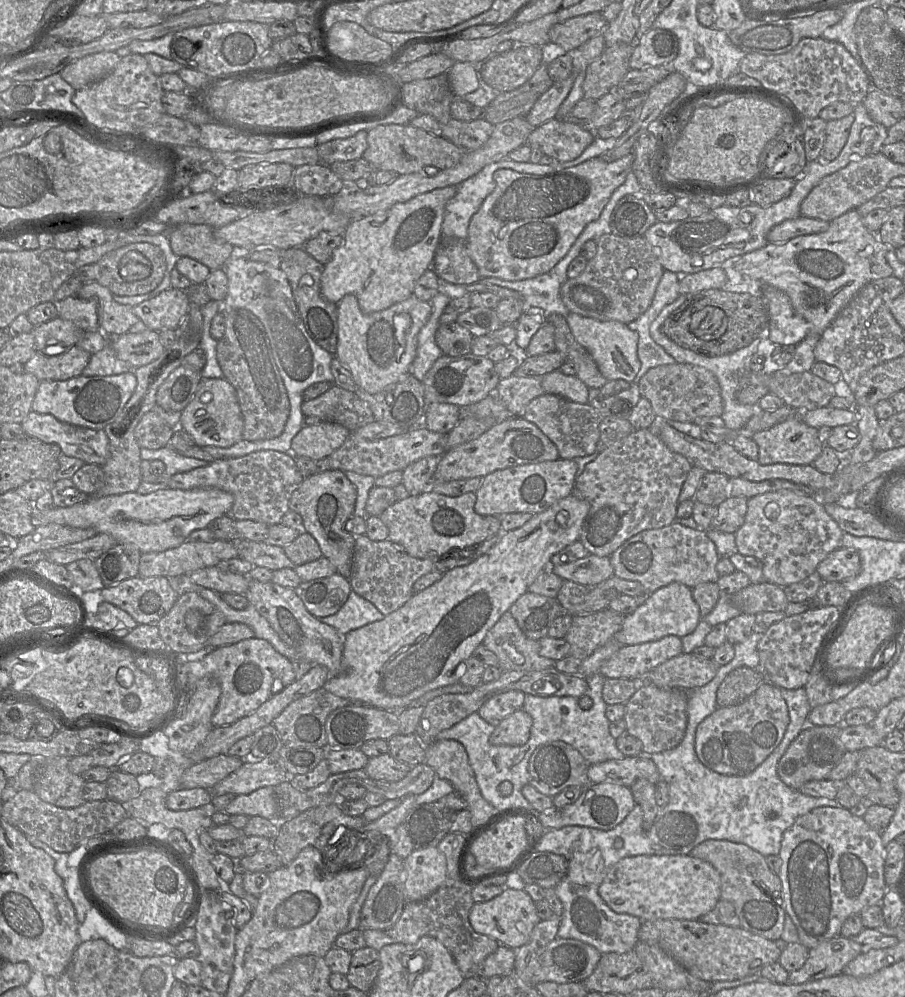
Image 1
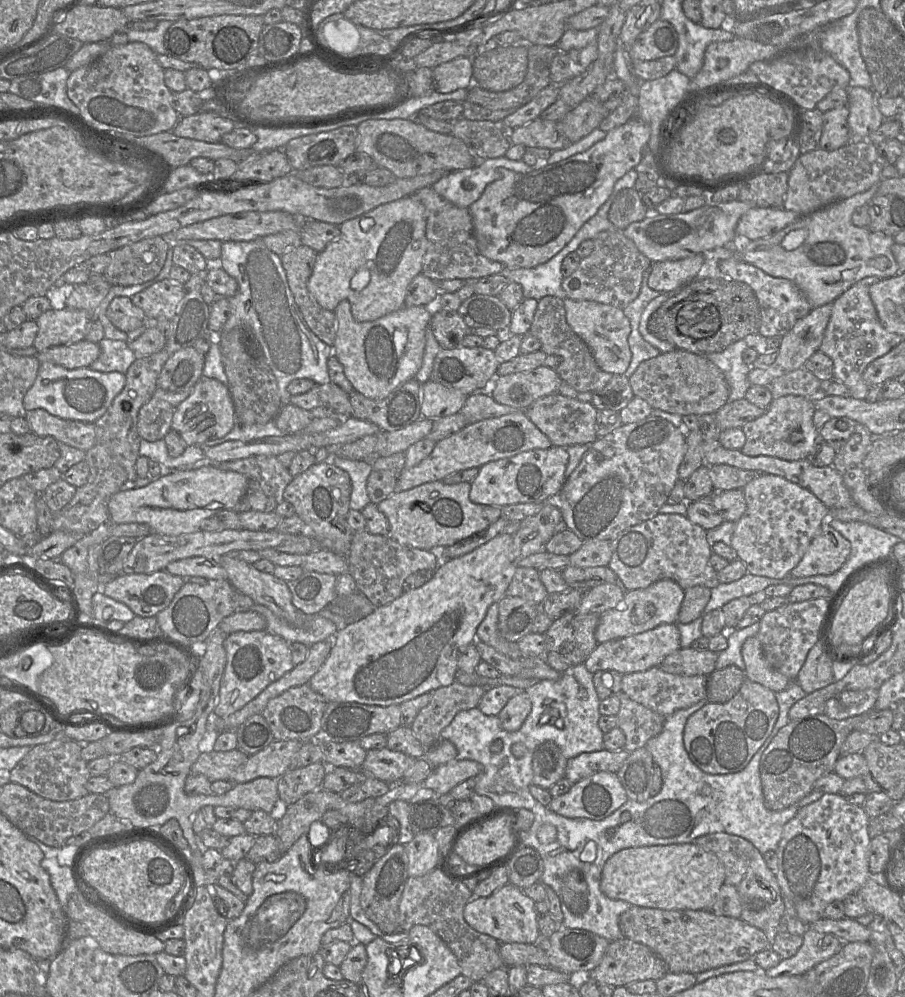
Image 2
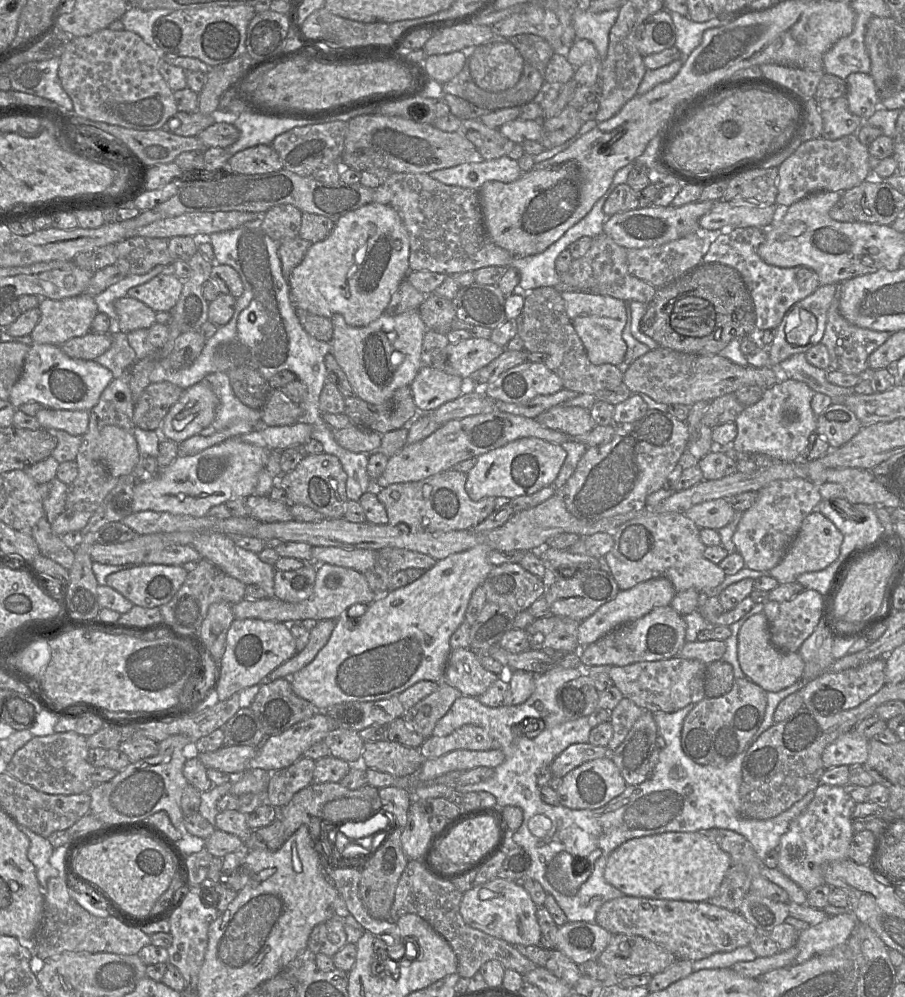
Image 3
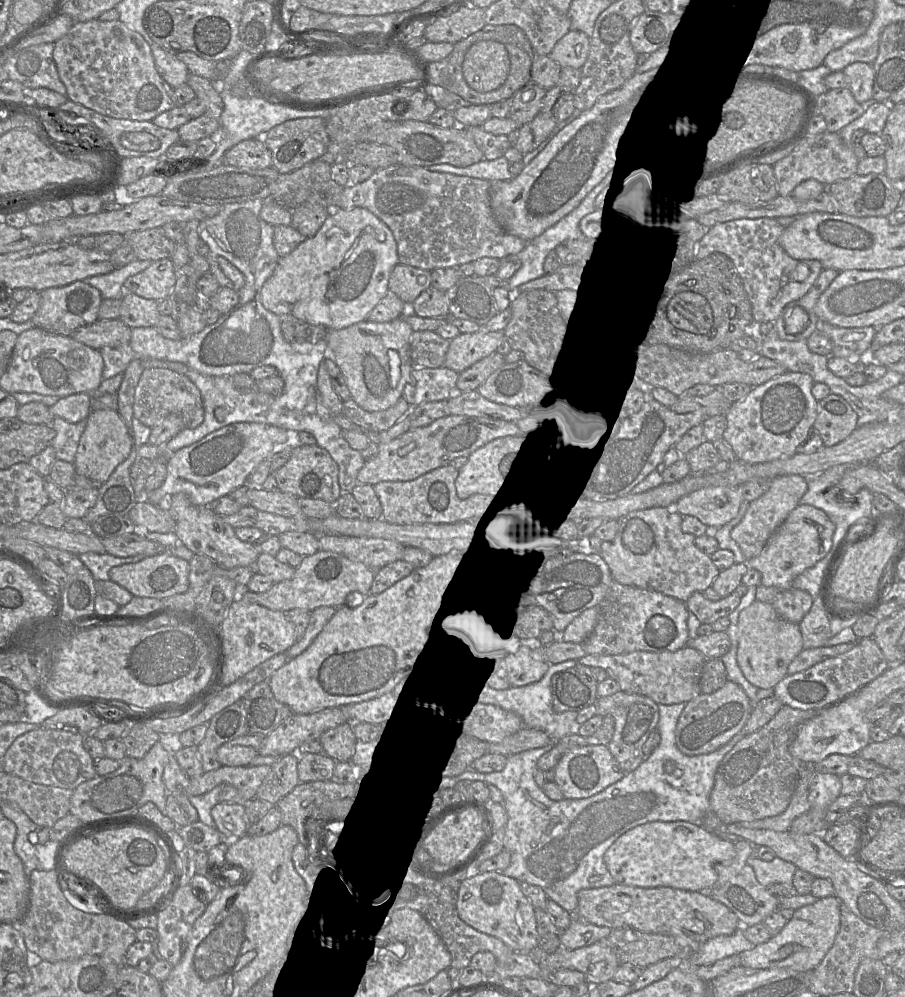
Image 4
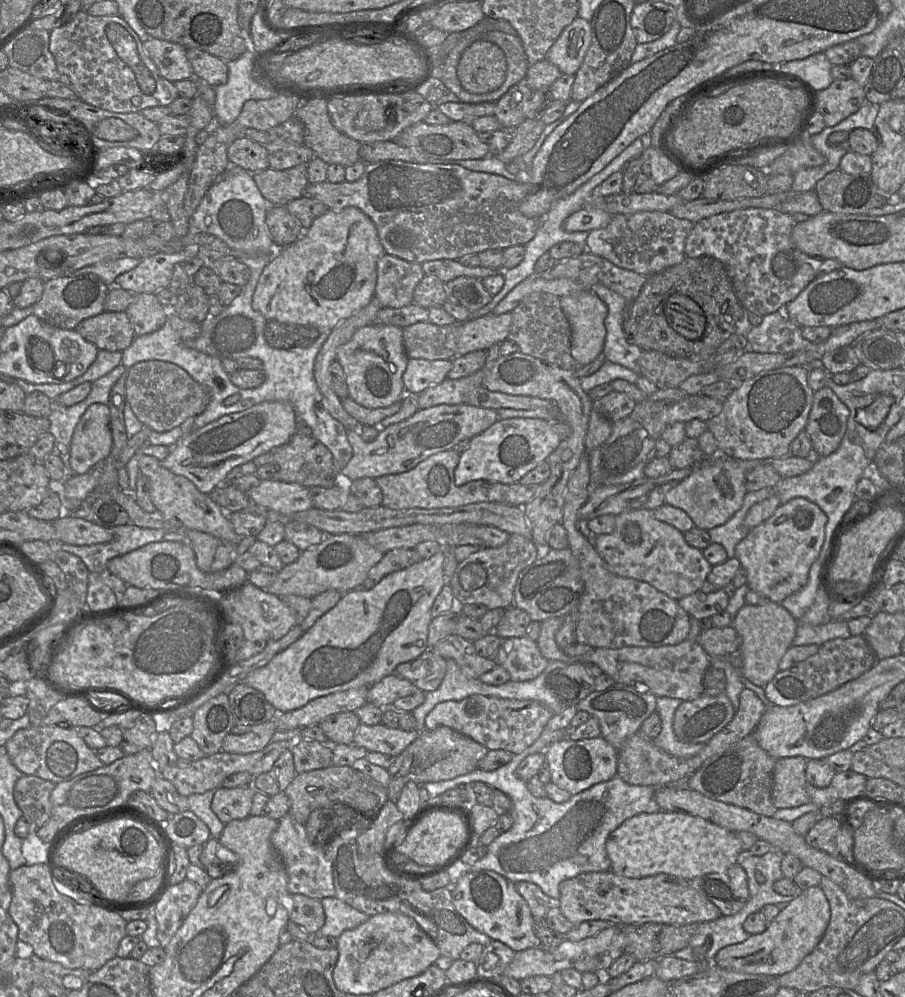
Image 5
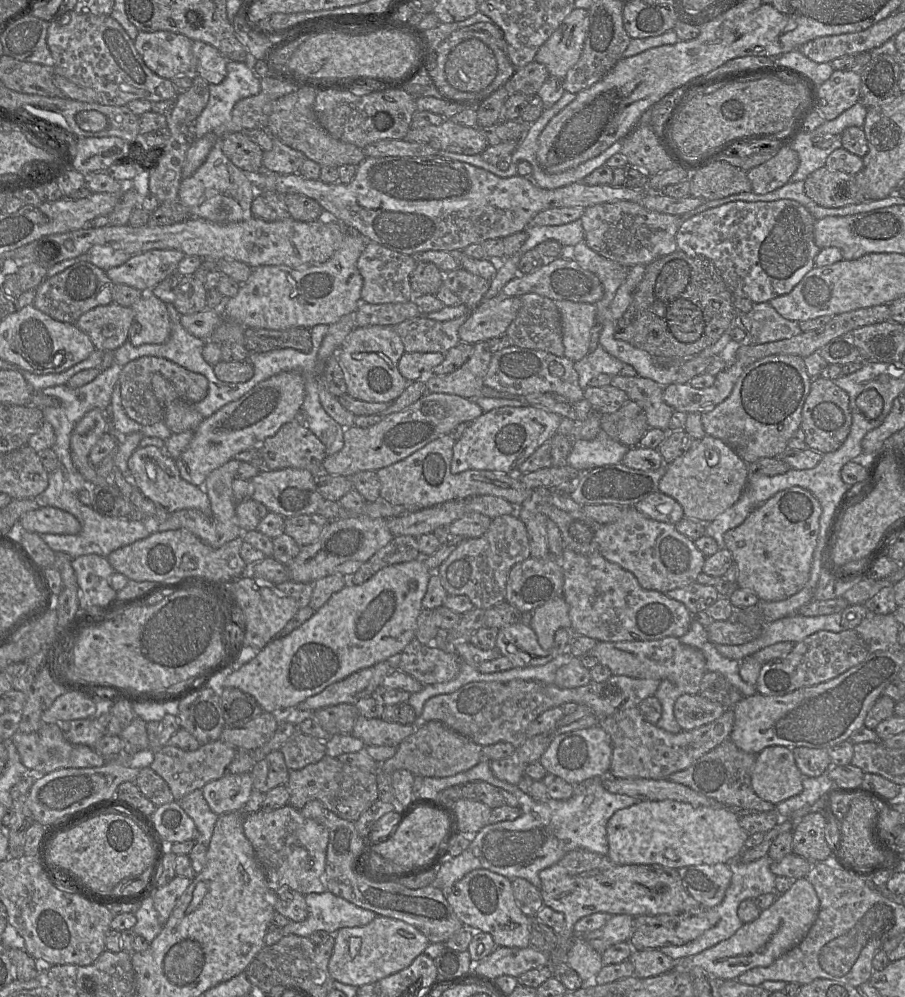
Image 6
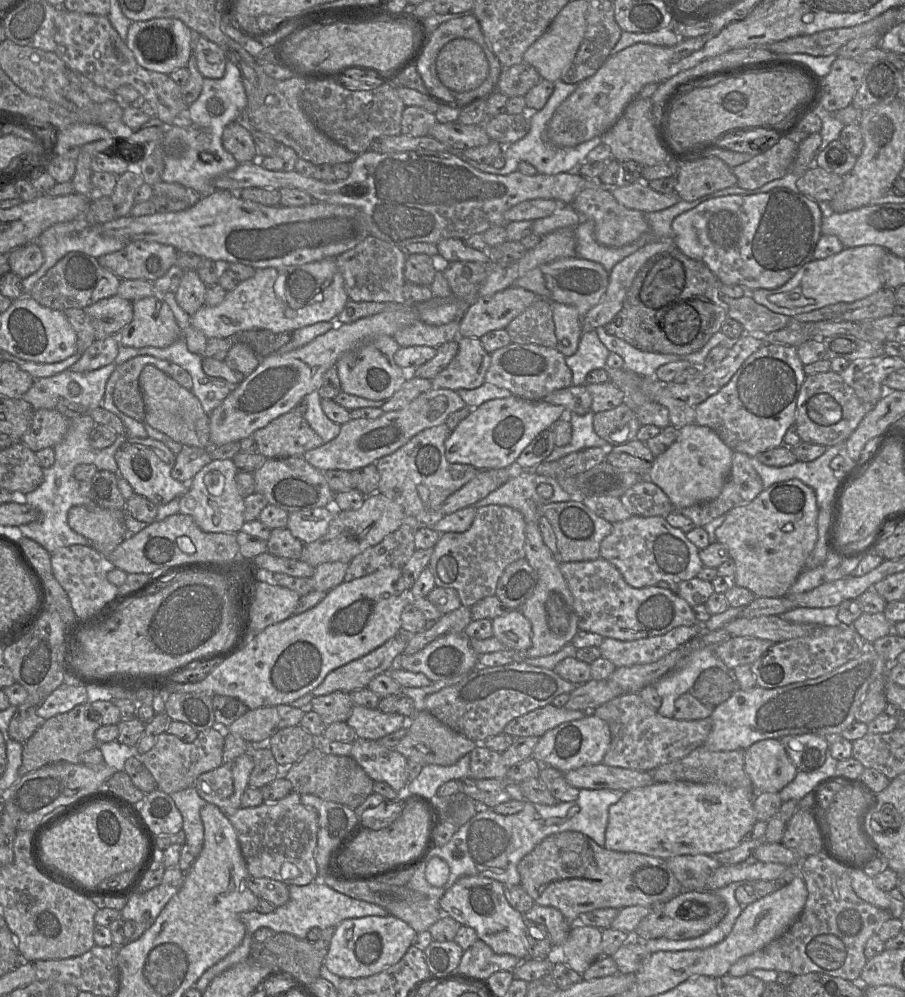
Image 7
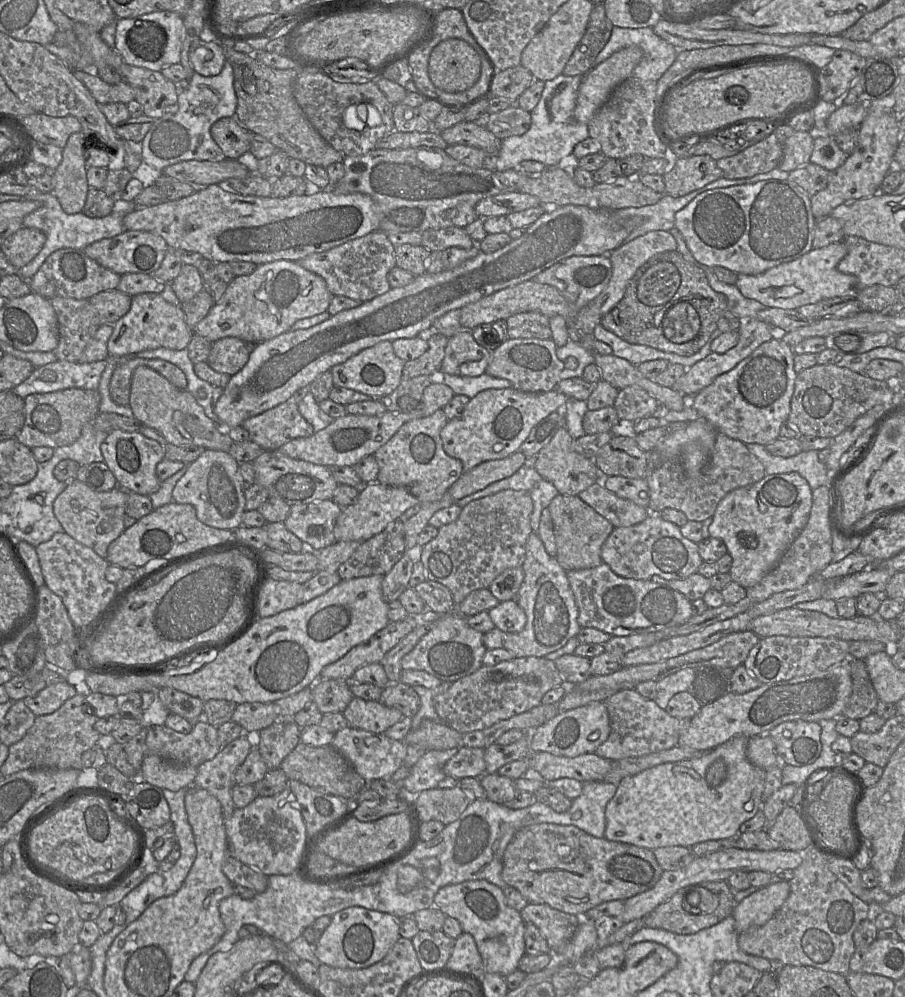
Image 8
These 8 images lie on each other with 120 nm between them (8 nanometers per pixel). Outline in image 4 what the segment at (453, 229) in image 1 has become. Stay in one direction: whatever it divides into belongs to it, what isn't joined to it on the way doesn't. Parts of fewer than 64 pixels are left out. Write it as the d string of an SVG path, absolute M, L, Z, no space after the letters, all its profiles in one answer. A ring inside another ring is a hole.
M503 156L495 160L484 159L467 167L457 167L451 164L435 164L427 169L435 172L485 179L492 182L513 179L514 175L510 172L509 166L510 162Z

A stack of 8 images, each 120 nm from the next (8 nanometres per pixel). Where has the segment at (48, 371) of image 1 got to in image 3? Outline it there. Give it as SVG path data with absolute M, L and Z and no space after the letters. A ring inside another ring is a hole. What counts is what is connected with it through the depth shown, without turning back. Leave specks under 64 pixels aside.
M94 333L75 337L63 343L60 348L69 357L82 360L96 360L112 343L111 333Z

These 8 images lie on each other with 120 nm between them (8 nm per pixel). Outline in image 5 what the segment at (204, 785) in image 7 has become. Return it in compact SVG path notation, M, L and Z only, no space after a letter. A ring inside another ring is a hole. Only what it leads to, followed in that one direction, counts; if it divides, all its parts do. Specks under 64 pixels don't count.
M252 784L236 788L218 787L211 801L211 810L224 824L244 819L250 815L255 791Z

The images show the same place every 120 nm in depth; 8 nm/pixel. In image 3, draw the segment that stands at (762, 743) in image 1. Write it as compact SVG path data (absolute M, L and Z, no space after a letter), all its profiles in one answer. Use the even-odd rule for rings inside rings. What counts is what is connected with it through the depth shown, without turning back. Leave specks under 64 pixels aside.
M748 678L734 680L732 689L716 698L705 697L684 719L681 746L684 753L701 765L724 765L747 752L760 736L757 734L766 711L767 692Z

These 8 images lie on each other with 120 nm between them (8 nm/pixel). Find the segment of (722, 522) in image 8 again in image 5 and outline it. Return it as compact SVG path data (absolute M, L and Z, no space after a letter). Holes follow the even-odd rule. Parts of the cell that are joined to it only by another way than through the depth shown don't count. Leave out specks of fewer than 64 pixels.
M797 497L781 504L771 517L751 529L735 548L736 558L747 572L750 590L771 602L781 603L806 585L812 563L818 558L824 543L826 514L813 502Z

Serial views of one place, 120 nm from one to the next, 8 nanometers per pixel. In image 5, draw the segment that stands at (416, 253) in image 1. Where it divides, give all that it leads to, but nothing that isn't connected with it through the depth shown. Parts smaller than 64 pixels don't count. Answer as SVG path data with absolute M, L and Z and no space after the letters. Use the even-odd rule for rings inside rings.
M347 207L338 211L329 209L325 214L316 218L310 228L304 230L301 238L296 242L283 248L274 249L273 257L261 273L255 288L252 307L260 312L267 321L275 320L286 324L312 325L320 331L331 331L340 321L351 317L374 299L377 282L377 262L384 253L386 252L378 237L376 226L365 213L356 207Z

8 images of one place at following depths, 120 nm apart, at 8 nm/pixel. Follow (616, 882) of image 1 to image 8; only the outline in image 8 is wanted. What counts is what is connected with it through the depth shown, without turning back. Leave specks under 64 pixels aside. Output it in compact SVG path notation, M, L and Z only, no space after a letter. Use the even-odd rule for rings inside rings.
M743 735L735 736L699 758L660 764L624 777L606 805L604 838L654 850L667 846L690 848L700 842L736 836L741 824L762 809L766 771L748 760L746 749L749 739Z

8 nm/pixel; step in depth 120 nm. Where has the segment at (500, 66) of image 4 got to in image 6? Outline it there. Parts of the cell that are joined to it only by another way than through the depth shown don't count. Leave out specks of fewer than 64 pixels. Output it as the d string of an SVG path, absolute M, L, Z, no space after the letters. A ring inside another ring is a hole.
M476 38L453 48L445 63L447 81L464 92L480 92L487 88L495 79L497 69L493 51Z

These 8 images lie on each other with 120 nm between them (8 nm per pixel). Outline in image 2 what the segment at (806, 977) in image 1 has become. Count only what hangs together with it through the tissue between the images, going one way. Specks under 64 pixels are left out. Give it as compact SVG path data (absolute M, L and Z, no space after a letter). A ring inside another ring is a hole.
M810 927L806 928L802 938L802 946L794 956L782 959L777 966L763 972L772 977L800 976L836 955L843 947L843 942L835 935L818 932Z

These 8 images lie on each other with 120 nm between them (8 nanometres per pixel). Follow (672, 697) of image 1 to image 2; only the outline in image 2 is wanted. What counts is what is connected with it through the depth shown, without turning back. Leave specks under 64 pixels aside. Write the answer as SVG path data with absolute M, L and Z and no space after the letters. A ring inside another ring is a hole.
M622 691L618 694L620 709L617 714L618 728L626 737L625 750L632 752L646 746L647 742L661 733L665 717L632 700Z

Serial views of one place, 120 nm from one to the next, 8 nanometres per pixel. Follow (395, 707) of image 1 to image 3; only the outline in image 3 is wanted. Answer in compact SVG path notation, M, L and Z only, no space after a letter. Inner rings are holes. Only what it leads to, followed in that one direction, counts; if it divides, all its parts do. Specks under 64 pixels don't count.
M479 544L438 560L411 584L376 597L365 614L359 618L351 618L345 611L335 620L335 627L327 644L313 661L289 678L294 692L320 711L325 711L343 702L377 701L398 696L422 680L443 682L445 667L452 650L450 638L464 622L473 592L482 586L494 566L489 561L492 550L487 544Z

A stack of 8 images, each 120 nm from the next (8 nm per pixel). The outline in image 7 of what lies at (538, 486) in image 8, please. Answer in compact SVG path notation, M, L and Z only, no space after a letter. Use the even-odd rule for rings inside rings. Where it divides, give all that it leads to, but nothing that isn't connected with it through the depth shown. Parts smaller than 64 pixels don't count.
M533 469L523 470L518 476L510 478L473 506L476 509L487 505L508 506L518 510L528 524L538 523L541 506L571 500L582 502L582 496L580 494L570 495L562 489L556 479L539 475ZM541 483L549 484L552 487L553 493L550 498L544 498L537 493L537 486Z

